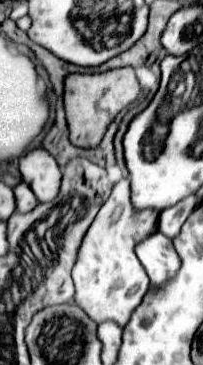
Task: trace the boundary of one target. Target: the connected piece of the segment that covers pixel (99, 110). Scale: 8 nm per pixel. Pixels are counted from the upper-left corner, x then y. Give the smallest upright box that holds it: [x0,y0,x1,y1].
[64,68,140,148]

